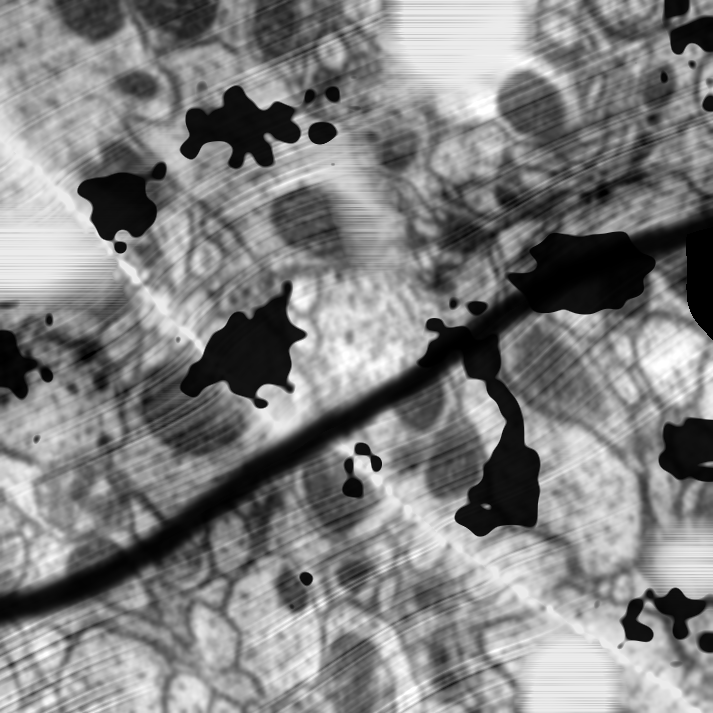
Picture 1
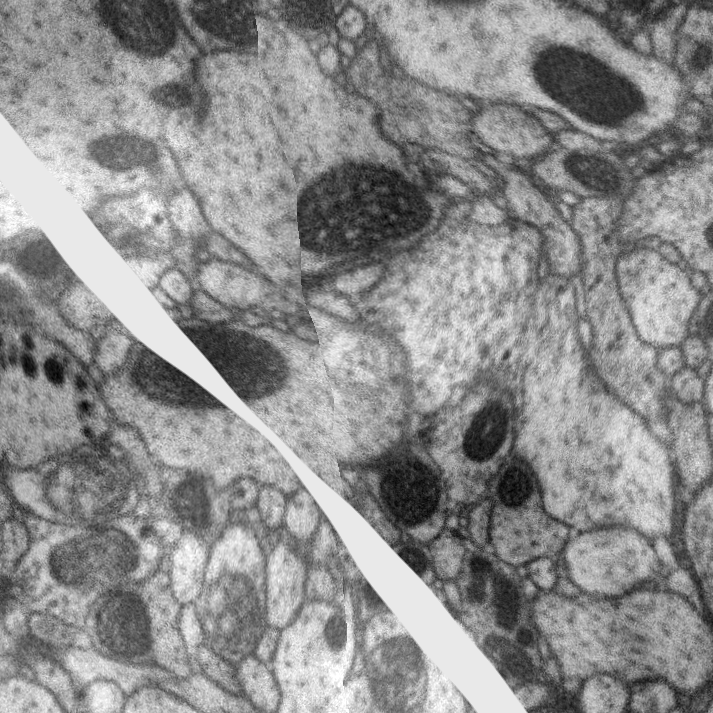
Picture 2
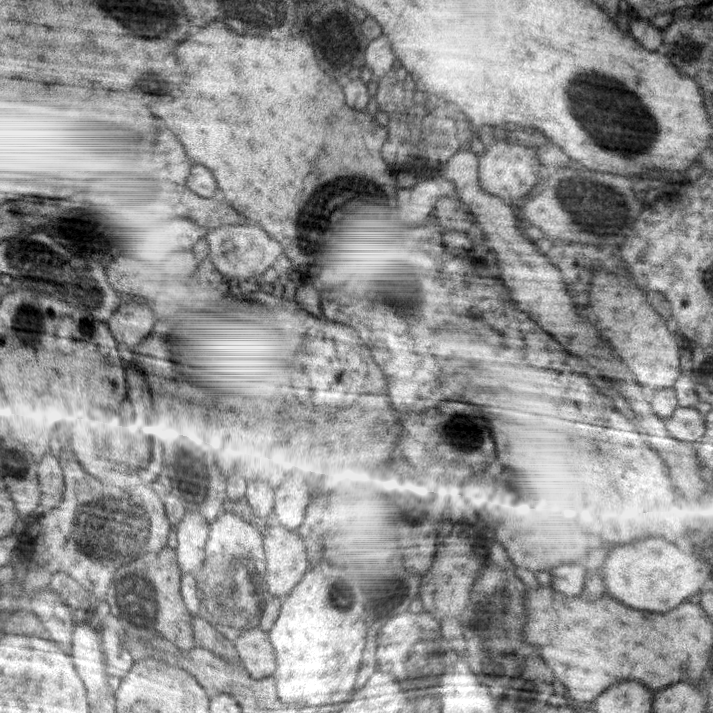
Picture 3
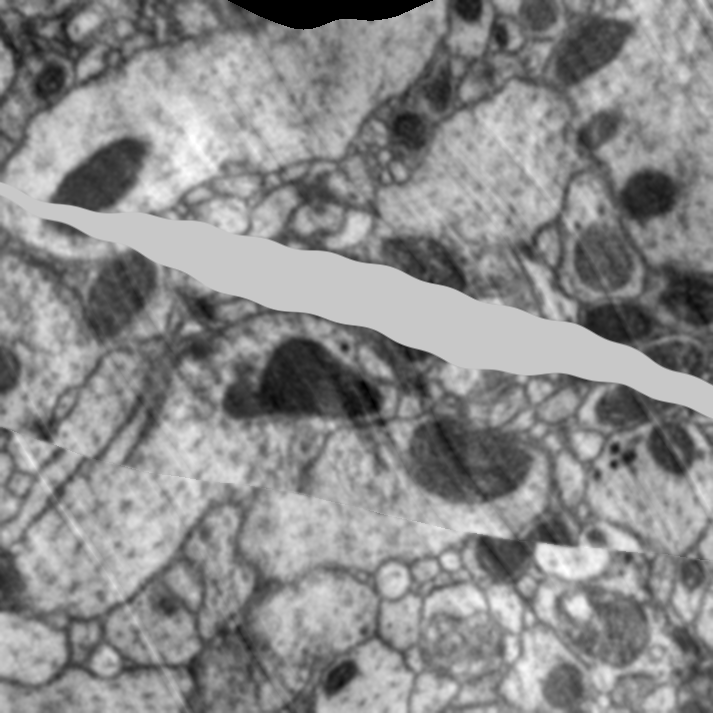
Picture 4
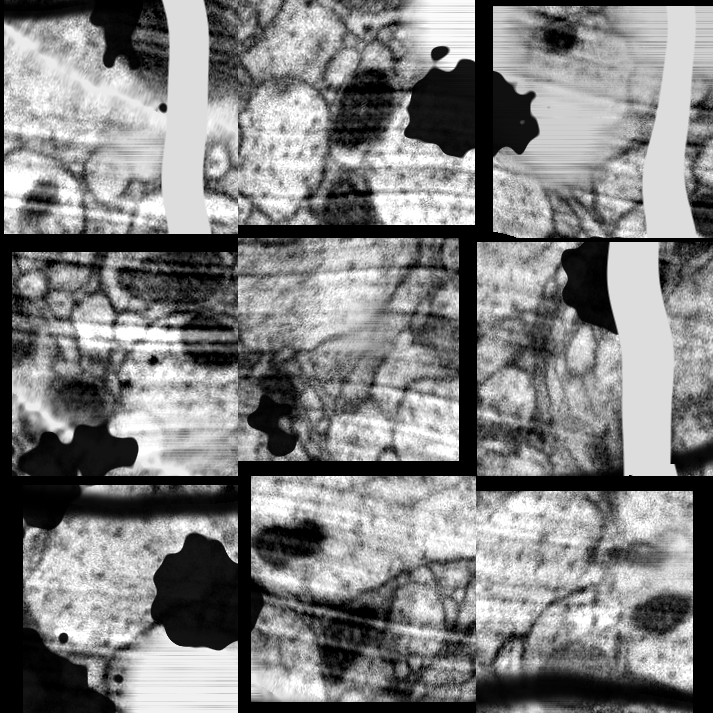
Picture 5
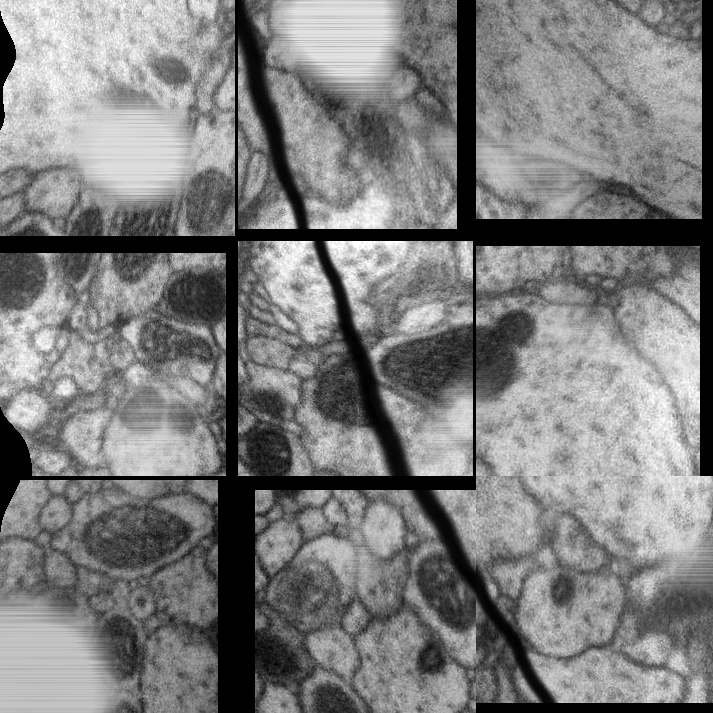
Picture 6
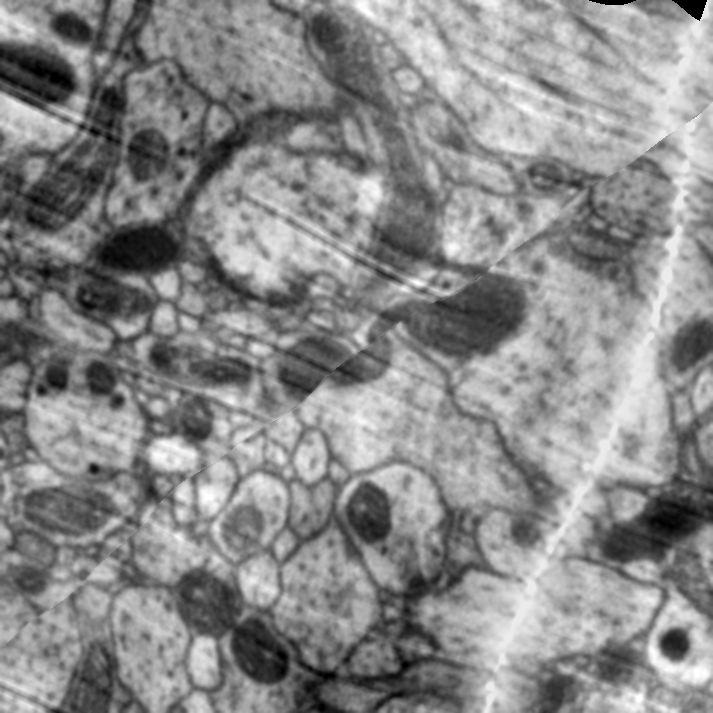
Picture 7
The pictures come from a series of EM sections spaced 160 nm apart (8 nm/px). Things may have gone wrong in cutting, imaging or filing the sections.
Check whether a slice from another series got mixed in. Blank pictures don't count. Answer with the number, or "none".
none

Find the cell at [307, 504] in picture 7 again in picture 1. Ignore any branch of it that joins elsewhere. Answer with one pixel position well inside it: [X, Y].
[232, 544]

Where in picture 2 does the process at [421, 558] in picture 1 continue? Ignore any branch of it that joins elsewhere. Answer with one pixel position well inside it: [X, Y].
[480, 517]

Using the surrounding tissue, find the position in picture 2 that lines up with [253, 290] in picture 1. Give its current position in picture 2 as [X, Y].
[286, 323]

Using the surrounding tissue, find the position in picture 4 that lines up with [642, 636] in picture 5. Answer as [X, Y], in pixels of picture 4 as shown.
[658, 208]

